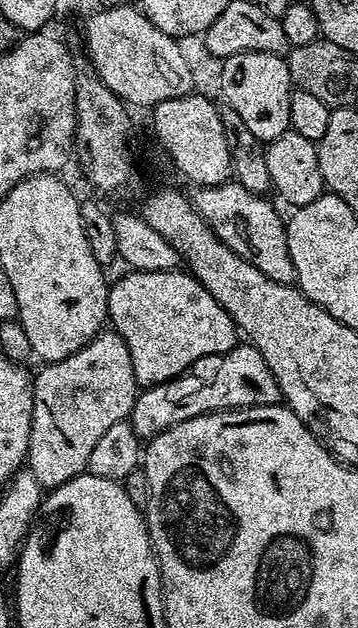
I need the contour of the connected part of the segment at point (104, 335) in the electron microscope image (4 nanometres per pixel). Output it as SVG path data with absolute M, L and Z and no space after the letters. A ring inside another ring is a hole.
M111 328L90 339L82 349L74 352L74 356L66 356L66 360L49 362L39 368L40 375L37 373L32 383L32 423L26 466L34 472L34 480L38 480L40 487L51 488L66 484L87 471L94 444L98 444L110 424L118 424L131 415L138 383L130 360L130 348L126 348L122 336Z

